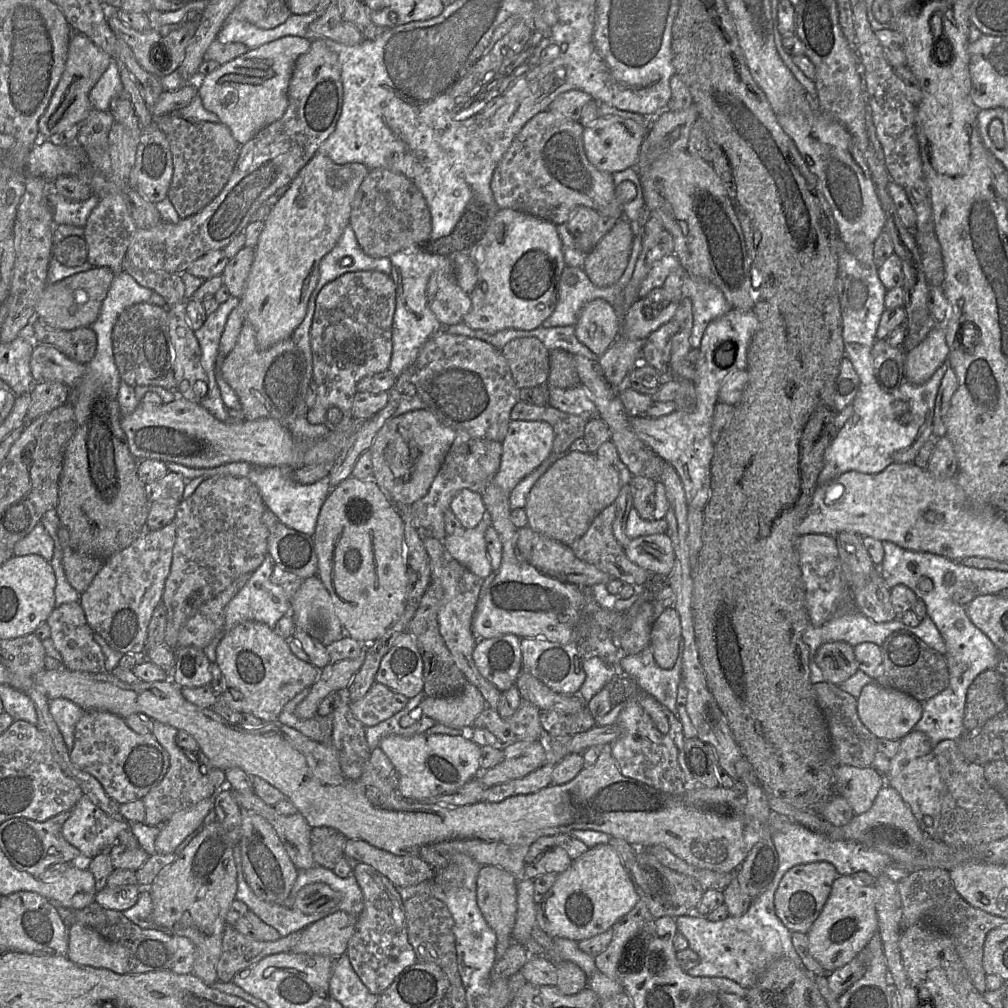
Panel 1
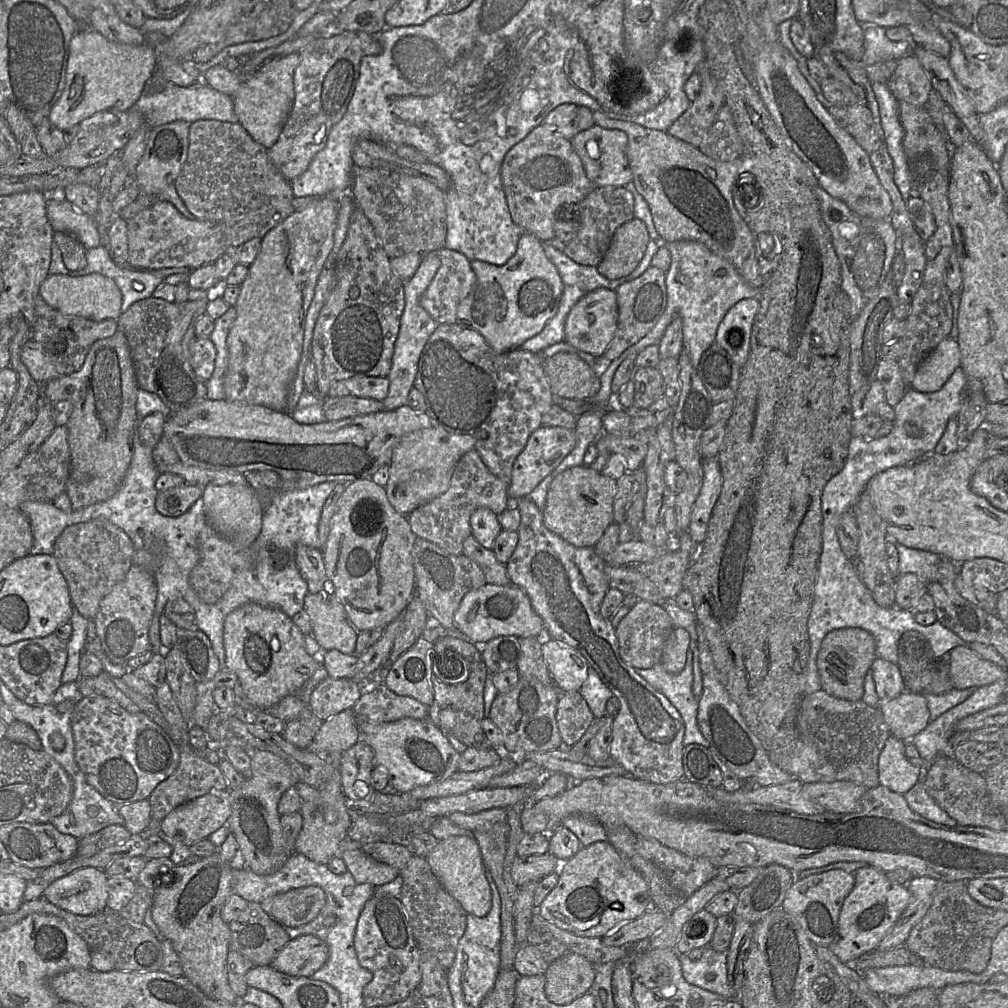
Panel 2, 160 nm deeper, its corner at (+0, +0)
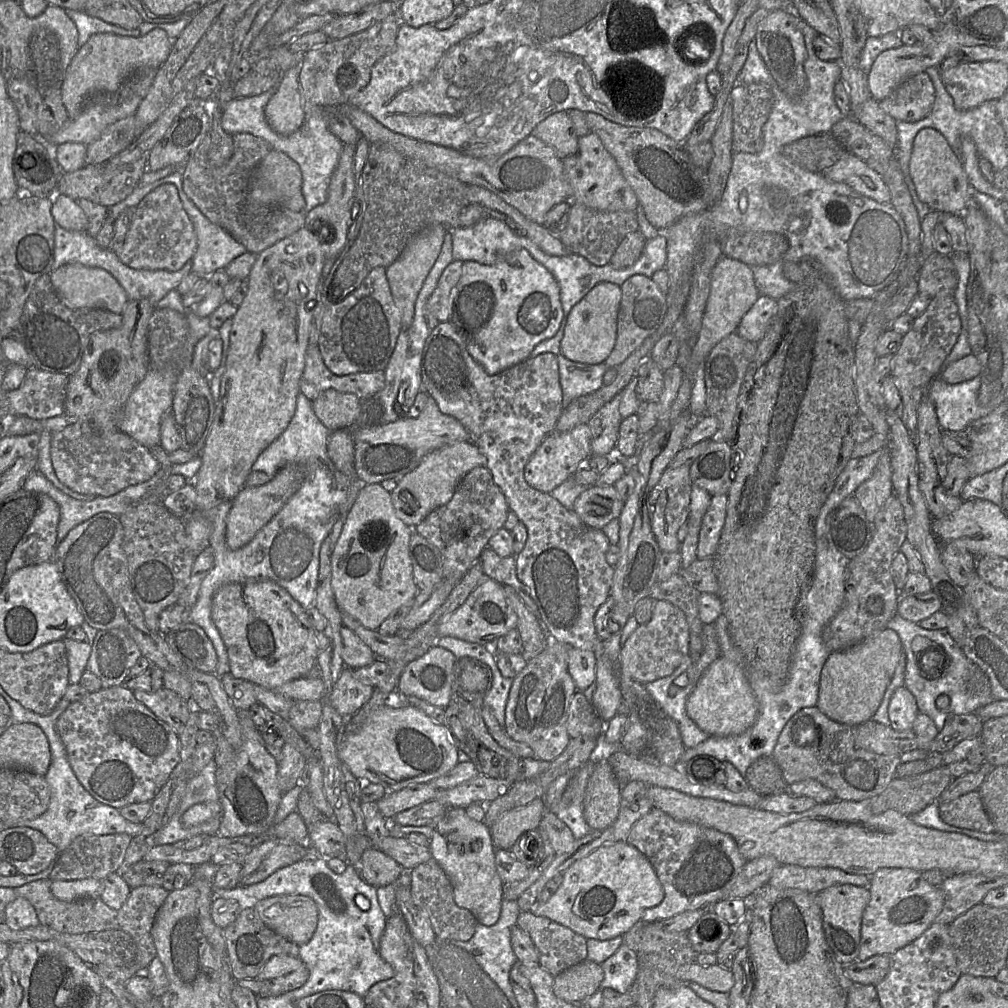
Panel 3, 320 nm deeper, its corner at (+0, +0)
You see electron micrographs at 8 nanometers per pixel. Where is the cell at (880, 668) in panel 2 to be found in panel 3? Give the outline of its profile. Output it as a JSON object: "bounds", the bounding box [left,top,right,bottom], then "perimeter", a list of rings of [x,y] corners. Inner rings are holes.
{"bounds":[888,685,919,730],"perimeter":[[[905,685],[893,692],[888,706],[890,726],[893,729],[911,730],[919,712],[915,697]]]}

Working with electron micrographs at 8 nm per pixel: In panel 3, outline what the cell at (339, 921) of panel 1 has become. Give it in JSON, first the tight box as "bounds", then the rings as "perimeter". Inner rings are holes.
{"bounds":[256,955,309,996],"perimeter":[[[274,955],[256,977],[262,988],[256,996],[280,996],[303,986],[308,978],[309,970],[299,957]]]}

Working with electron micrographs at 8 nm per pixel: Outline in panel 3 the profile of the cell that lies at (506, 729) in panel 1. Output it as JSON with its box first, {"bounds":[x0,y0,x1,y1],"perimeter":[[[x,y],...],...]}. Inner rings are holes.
{"bounds":[504,641,577,762],"perimeter":[[[551,641],[543,652],[541,652],[538,656],[528,660],[526,667],[514,678],[511,689],[509,691],[509,696],[505,708],[504,730],[515,741],[523,742],[527,744],[529,747],[531,747],[531,749],[534,752],[535,759],[538,760],[548,761],[548,762],[553,761],[565,750],[565,748],[568,746],[571,740],[571,737],[567,732],[567,719],[569,715],[570,702],[573,695],[577,691],[577,688],[575,686],[575,683],[571,675],[568,672],[568,652],[570,648],[571,647],[564,645],[562,643]]]}

